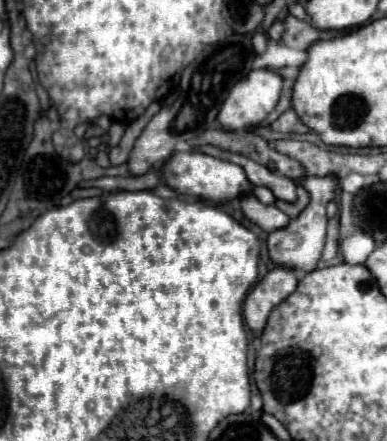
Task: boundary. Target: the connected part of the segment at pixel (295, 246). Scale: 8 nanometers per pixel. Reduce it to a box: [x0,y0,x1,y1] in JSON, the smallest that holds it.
[267,177,335,273]

